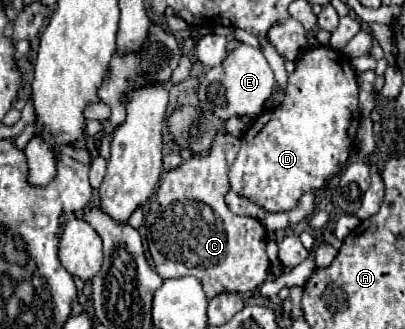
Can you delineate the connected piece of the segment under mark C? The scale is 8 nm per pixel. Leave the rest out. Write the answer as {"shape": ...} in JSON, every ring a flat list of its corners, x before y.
{"shape":[[217,133,207,155,193,155,177,169,163,173,145,213,147,243,157,275,161,279,193,275,203,285,207,299,219,293,245,295,257,289,269,273,265,227,257,219,233,215,223,201,229,189,227,171,235,161,237,143,239,137]]}

